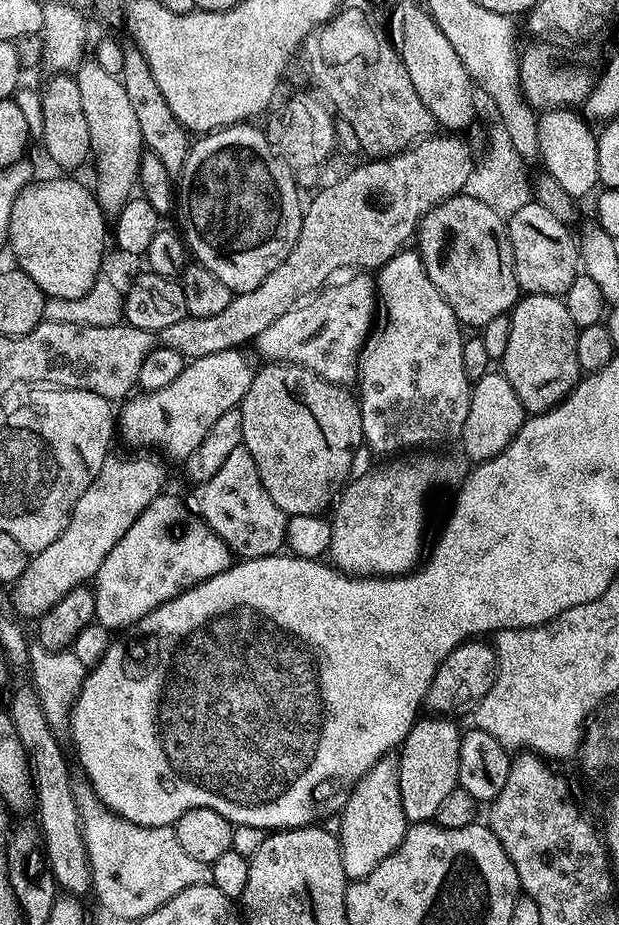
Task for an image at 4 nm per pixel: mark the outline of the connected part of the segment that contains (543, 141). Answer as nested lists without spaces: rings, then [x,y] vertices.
[[[568,106],[549,108],[541,111],[538,116],[538,146],[540,147],[538,156],[539,159],[544,159],[543,171],[553,176],[558,186],[562,186],[562,190],[566,190],[566,194],[570,194],[573,198],[580,198],[588,191],[591,193],[600,184],[596,149],[597,133],[594,128],[592,132],[587,122],[589,123],[579,111]]]

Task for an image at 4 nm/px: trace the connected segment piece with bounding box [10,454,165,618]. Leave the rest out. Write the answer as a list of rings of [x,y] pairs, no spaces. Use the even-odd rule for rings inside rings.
[[[116,454],[107,456],[102,462],[102,470],[98,470],[98,474],[92,479],[90,486],[86,486],[86,494],[82,494],[82,498],[78,498],[78,502],[70,514],[70,522],[66,526],[66,530],[62,530],[62,534],[58,534],[58,538],[54,542],[50,542],[50,546],[46,546],[46,550],[33,555],[29,559],[26,570],[22,570],[22,574],[16,579],[15,584],[11,585],[12,604],[16,607],[15,615],[20,618],[45,616],[55,604],[62,602],[62,598],[66,598],[66,594],[70,594],[70,590],[95,581],[102,562],[106,562],[106,554],[110,554],[110,550],[114,550],[114,546],[126,534],[126,530],[130,530],[130,526],[134,526],[138,514],[142,514],[142,510],[146,510],[146,506],[150,506],[150,502],[154,502],[154,498],[164,491],[164,468],[162,465],[155,464],[152,460],[123,460]]]

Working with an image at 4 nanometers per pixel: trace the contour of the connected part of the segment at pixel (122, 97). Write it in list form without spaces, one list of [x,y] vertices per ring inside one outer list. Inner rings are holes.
[[[95,58],[85,59],[74,75],[78,82],[82,110],[86,114],[86,127],[90,129],[90,160],[93,165],[96,163],[96,201],[105,217],[115,218],[138,188],[138,166],[146,151],[142,129],[138,127],[134,105],[130,103],[124,81],[119,76],[106,74]]]

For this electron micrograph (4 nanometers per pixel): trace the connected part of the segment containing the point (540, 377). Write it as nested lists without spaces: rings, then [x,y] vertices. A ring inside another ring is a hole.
[[[525,295],[516,301],[510,322],[510,342],[502,361],[504,377],[514,386],[525,413],[539,414],[557,408],[582,379],[578,366],[578,331],[570,310],[558,296]]]

